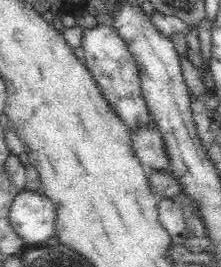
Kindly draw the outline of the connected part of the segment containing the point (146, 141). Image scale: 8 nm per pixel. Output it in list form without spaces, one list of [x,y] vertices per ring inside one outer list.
[[[156,126],[137,127],[131,133],[131,140],[137,159],[146,173],[172,171],[164,138]]]

